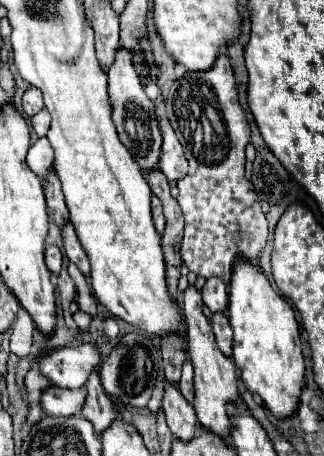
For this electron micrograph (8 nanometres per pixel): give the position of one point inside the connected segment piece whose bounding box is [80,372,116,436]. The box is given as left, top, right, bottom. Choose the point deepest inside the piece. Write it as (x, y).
(98, 409)

